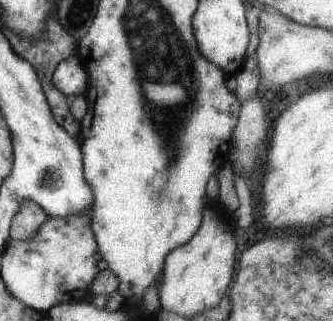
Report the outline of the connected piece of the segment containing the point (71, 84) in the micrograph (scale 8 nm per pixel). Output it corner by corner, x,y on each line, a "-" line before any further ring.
77,54
63,58
56,65
51,79
54,86
69,99
86,92
88,75
84,63

